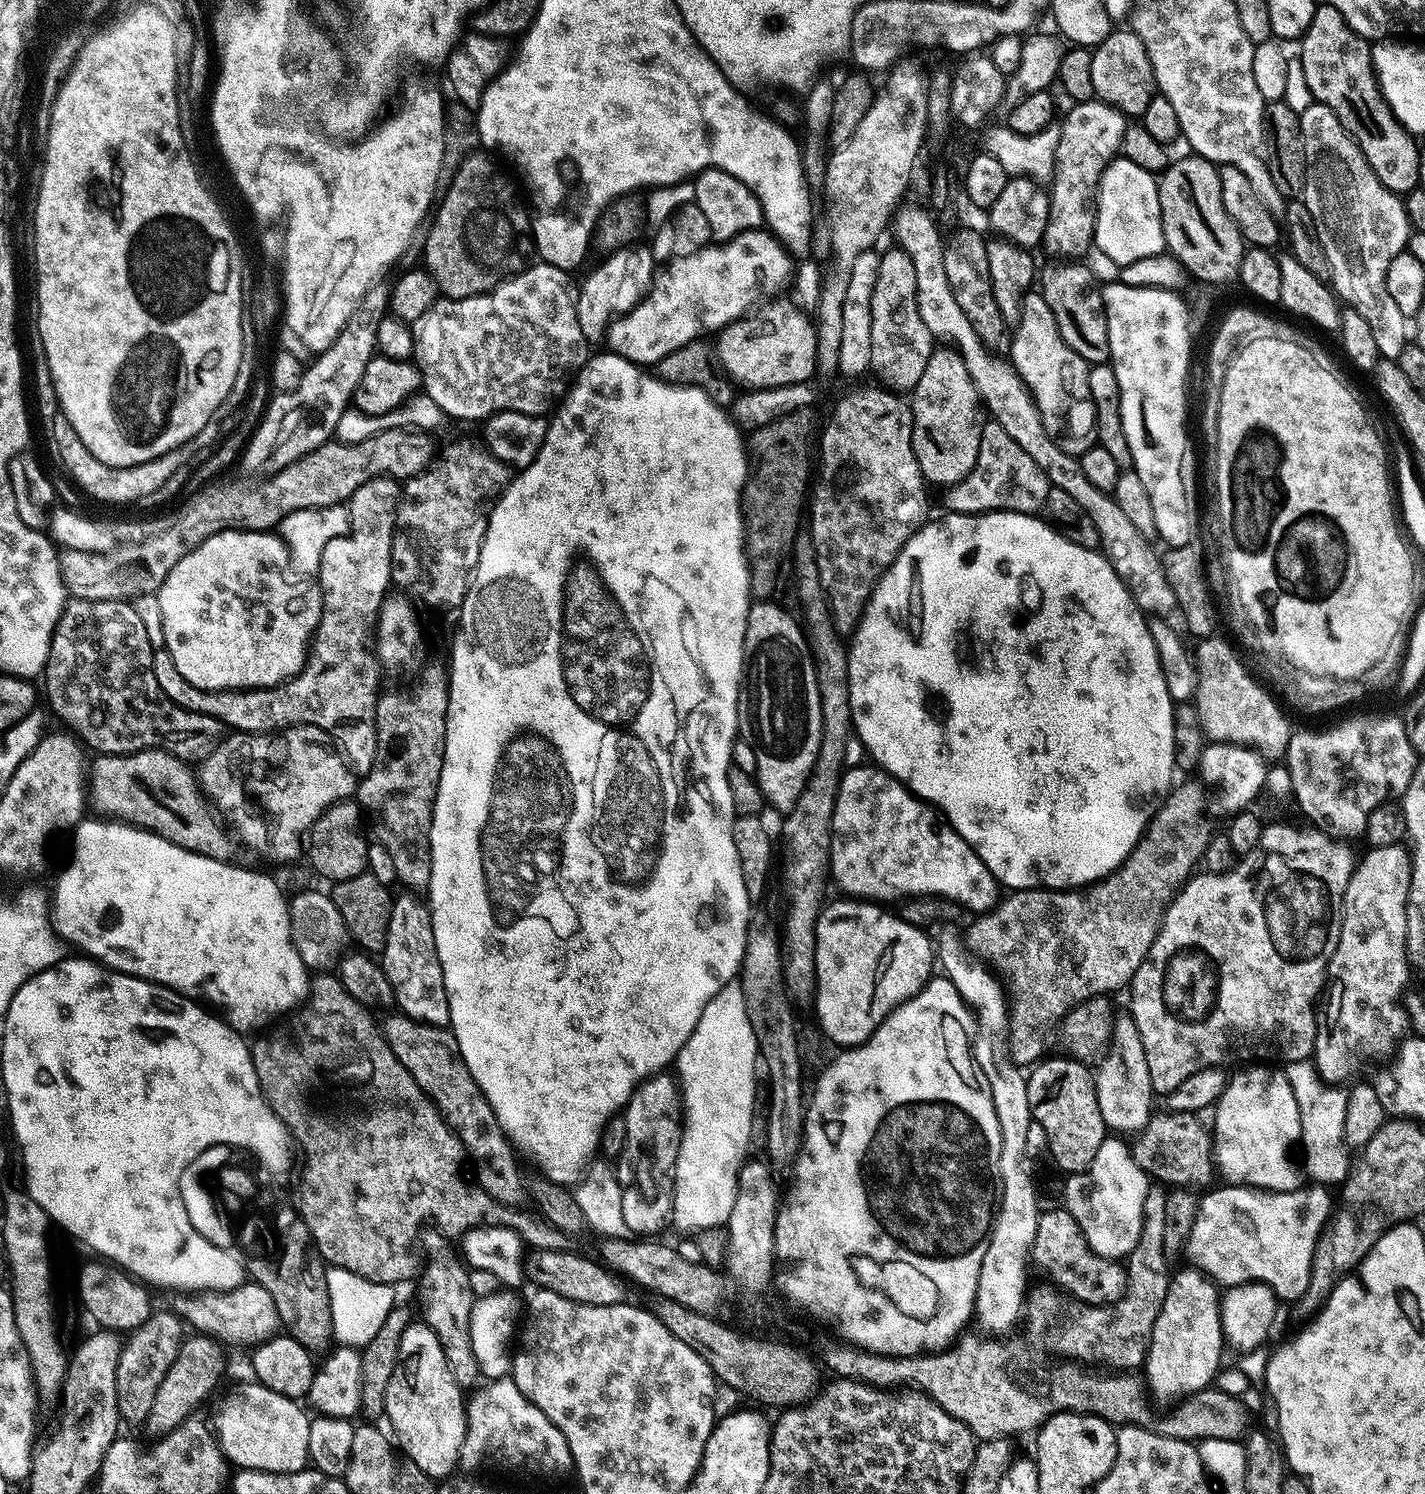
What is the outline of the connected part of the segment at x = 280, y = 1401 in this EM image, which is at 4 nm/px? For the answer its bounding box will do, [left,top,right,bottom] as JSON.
[214,1382,312,1474]

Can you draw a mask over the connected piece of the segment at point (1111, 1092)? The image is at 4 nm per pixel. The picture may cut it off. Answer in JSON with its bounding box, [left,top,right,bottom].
[1094,1015,1154,1134]

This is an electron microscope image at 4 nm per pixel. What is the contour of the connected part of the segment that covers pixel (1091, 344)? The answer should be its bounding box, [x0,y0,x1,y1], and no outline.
[1039,262,1110,364]

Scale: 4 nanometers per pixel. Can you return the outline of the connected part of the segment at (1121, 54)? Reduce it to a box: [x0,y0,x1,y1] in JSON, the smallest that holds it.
[1090,30,1158,117]

